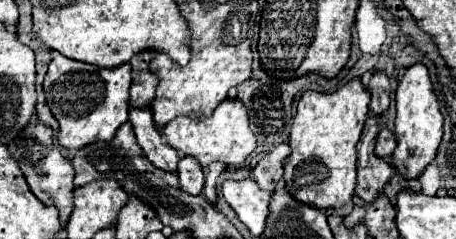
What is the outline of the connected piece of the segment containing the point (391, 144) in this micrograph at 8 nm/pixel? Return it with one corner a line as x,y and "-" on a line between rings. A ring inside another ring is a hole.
381,129
379,135
377,135
377,145
375,145
375,153
377,153
377,157
381,157
381,159
389,157
389,153
393,153
395,147
397,147
397,143
395,143
395,135
393,135
389,129

